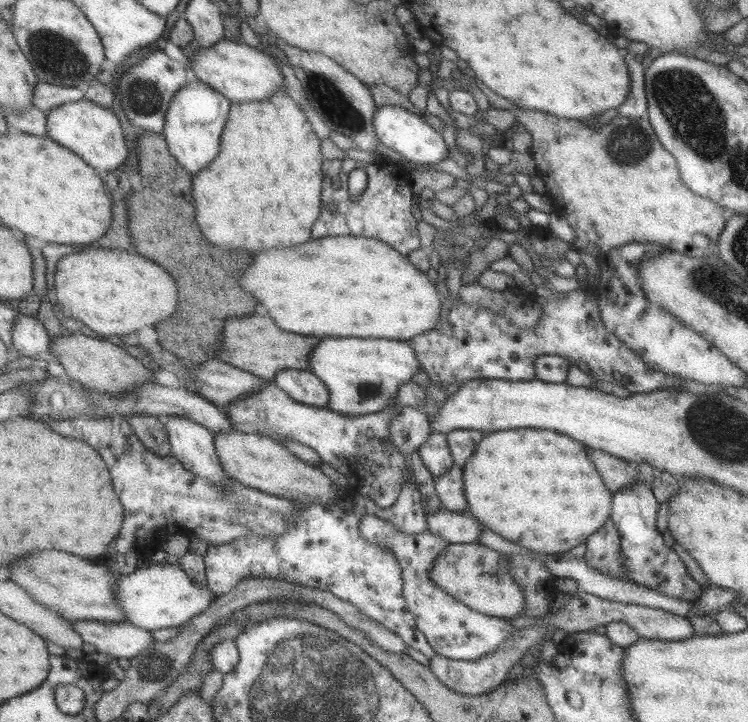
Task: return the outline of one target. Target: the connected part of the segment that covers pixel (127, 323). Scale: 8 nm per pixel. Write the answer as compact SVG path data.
M92 246L91 250L66 254L57 263L54 301L67 306L73 318L105 337L137 333L145 326L169 320L177 312L178 286L172 274L158 262L127 250Z

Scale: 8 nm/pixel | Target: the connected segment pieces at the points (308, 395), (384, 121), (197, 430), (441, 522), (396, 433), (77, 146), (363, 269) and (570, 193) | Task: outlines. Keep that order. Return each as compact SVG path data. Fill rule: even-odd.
M286 368L280 370L273 381L281 390L285 390L291 398L299 402L309 406L327 407L330 390L311 370Z
M383 105L375 109L375 136L378 142L398 152L410 164L433 165L443 158L449 151L443 143L441 134L421 119L421 115L408 111L403 107Z
M171 415L166 422L172 455L190 471L200 474L217 486L226 485L231 478L217 455L214 433L210 428L183 415Z
M442 508L426 514L426 531L451 544L475 543L483 527L472 514L460 511Z
M402 406L390 420L390 443L401 454L415 453L430 434L429 418L421 407Z
M85 98L61 106L56 106L47 112L48 134L59 144L75 151L86 159L98 172L113 174L127 160L127 142L121 128L121 120L111 108L99 106Z
M331 236L327 238L313 238L311 241L305 242L305 244L299 244L299 246L273 248L273 250L267 250L267 252L259 252L259 254L255 254L255 260L253 260L251 268L247 268L242 274L241 286L247 292L251 292L261 302L261 306L265 306L269 310L269 317L274 318L279 328L295 334L315 335L317 337L385 338L387 340L409 341L416 334L425 333L435 327L433 324L436 323L437 314L439 314L441 309L439 296L437 296L437 290L434 287L435 284L433 285L427 280L425 272L417 270L408 262L405 256L399 254L393 247L368 237Z
M475 79L475 84L487 97L491 107L510 109L515 115L516 124L521 123L529 133L536 176L545 184L546 194L553 203L555 213L565 218L575 235L571 249L584 252L587 245L595 245L599 248L598 253L605 253L631 242L639 242L699 257L709 254L717 244L726 223L723 211L713 201L691 193L679 181L675 159L657 142L647 120L618 114L604 125L562 119L539 110L521 109L511 100L505 100L490 91L478 79Z

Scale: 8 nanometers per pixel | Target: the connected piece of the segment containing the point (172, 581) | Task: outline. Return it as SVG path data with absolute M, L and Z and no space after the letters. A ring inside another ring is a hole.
M180 563L161 567L150 565L132 573L122 573L116 586L116 599L126 614L126 620L139 628L151 631L186 624L205 612L211 604L211 599L216 598L208 586L203 588L195 584Z

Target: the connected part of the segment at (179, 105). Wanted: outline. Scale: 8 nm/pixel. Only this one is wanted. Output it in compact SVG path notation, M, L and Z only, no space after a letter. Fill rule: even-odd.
M191 78L171 101L163 135L170 151L191 174L199 174L220 153L222 134L233 101L206 82Z

